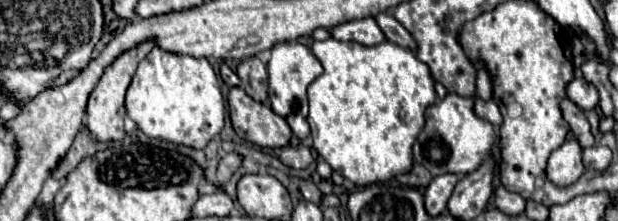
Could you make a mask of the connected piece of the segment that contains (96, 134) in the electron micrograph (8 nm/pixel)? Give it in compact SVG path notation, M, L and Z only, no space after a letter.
M145 41L141 43L137 49L131 49L129 53L123 53L121 57L117 57L103 73L103 77L99 79L99 83L95 85L95 89L89 95L87 101L87 123L85 127L89 129L91 137L97 141L121 141L125 137L125 129L123 129L123 117L125 117L125 91L131 83L131 77L139 65L139 61L153 49L153 41Z

